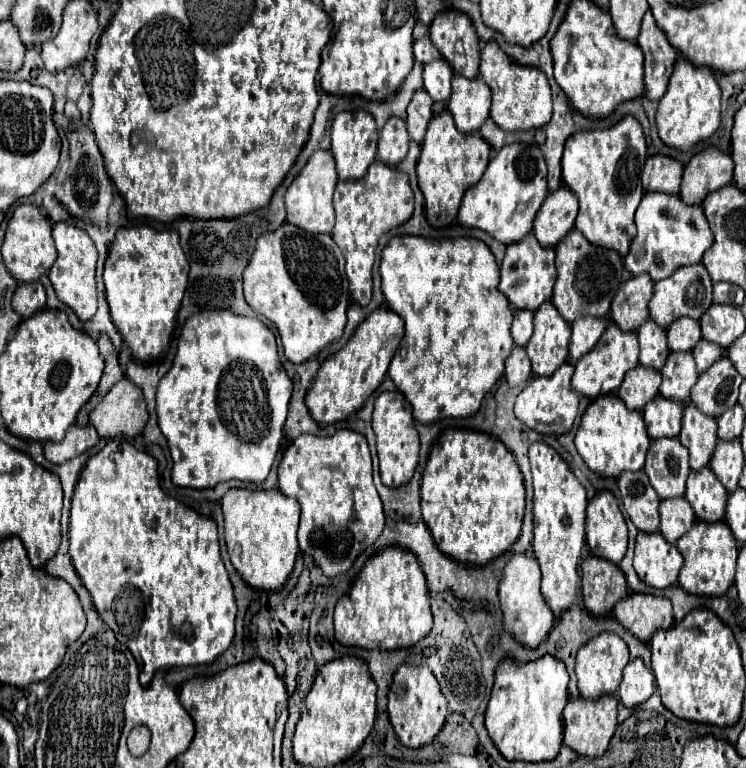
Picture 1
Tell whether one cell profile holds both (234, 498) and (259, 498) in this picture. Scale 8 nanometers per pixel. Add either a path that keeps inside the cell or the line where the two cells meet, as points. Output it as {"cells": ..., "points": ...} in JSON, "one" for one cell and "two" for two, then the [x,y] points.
{"cells":"one","points":[[255,497]]}

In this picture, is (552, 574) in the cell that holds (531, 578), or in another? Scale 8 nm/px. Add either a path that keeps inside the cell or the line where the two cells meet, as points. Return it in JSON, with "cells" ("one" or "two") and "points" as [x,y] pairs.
{"cells":"two","points":[[531,550],[534,552],[541,568],[541,593],[557,619]]}

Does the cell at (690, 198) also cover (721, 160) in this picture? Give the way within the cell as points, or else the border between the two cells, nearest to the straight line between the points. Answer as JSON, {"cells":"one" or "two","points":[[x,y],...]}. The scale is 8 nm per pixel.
{"cells":"one","points":[[692,192]]}

